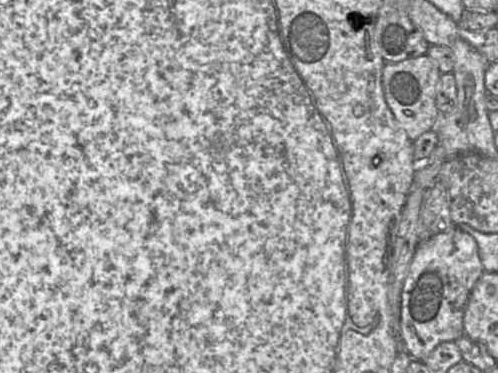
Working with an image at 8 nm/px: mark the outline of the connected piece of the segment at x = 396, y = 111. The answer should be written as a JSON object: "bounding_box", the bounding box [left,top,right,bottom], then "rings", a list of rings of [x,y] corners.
{"bounding_box":[382,55,440,141],"rings":[[[427,55],[398,63],[386,63],[383,68],[382,85],[386,103],[411,141],[429,130],[434,130],[438,123],[440,113],[436,106],[436,94],[440,77],[437,64]]]}

